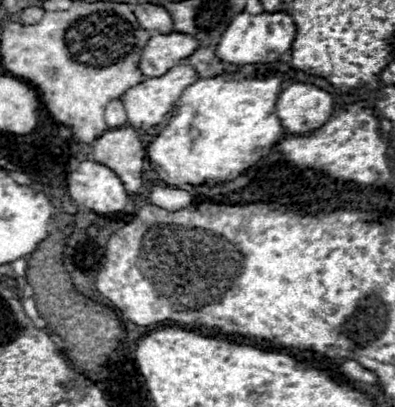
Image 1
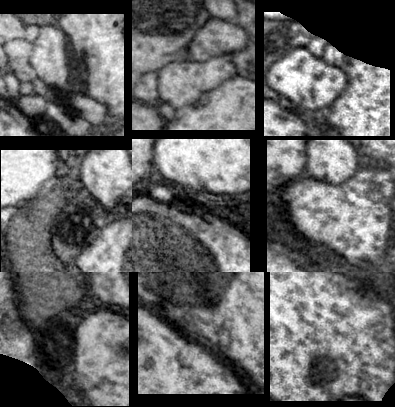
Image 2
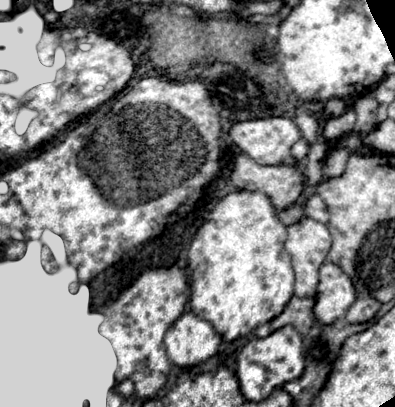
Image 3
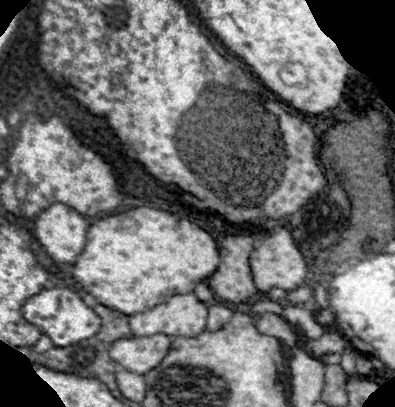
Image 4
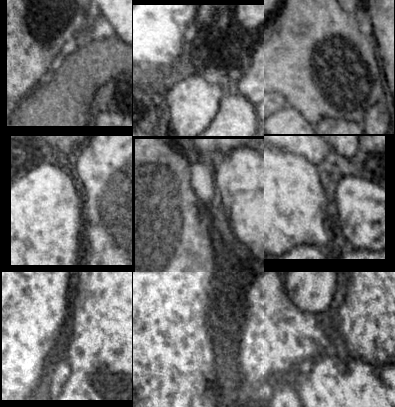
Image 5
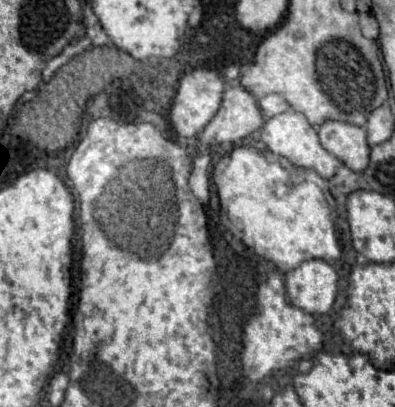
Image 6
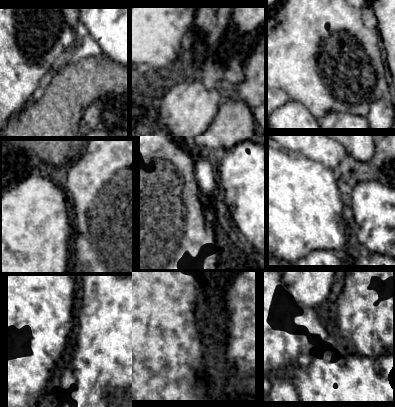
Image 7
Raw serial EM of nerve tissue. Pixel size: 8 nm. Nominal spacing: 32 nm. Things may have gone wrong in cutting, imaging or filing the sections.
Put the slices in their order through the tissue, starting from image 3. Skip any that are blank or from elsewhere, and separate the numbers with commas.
3, 4, 2, 7, 5, 1, 6

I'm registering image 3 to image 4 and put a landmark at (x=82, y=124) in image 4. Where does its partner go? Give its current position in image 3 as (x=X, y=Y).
(x=97, y=298)

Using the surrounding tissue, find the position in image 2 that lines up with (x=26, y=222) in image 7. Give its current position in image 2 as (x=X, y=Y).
(x=111, y=356)

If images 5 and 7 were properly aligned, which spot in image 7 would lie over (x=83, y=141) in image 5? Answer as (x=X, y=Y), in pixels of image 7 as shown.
(x=74, y=152)

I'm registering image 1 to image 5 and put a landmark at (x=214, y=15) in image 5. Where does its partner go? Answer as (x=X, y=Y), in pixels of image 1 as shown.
(x=14, y=157)

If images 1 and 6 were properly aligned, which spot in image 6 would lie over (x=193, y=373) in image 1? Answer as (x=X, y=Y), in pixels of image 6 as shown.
(x=29, y=235)

